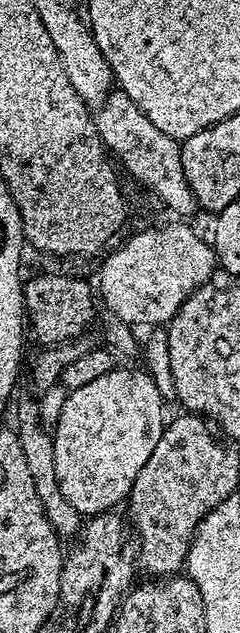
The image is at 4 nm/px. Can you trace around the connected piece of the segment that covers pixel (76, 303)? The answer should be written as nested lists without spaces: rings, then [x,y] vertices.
[[[34,275],[25,280],[22,306],[29,330],[34,330],[39,344],[67,343],[87,334],[86,326],[94,319],[94,299],[96,303],[95,288],[90,287],[74,275]]]

